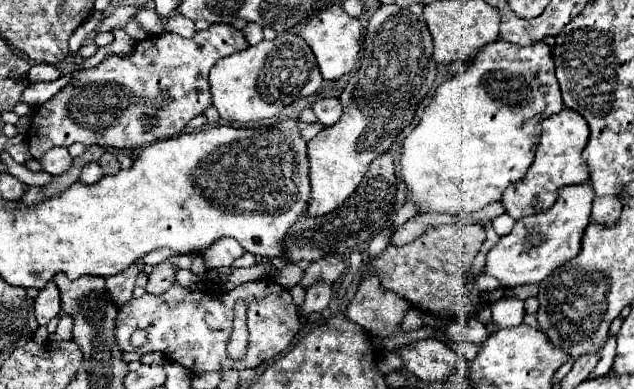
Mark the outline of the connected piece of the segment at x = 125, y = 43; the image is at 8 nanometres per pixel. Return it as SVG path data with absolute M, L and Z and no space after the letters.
M114 29L112 33L114 33L114 41L112 41L110 45L106 45L106 47L98 47L96 55L84 59L84 61L80 63L80 67L94 67L94 65L98 65L100 61L104 61L108 55L128 57L128 55L132 53L136 41L134 41L132 37L128 37L128 35L124 33L124 29Z

